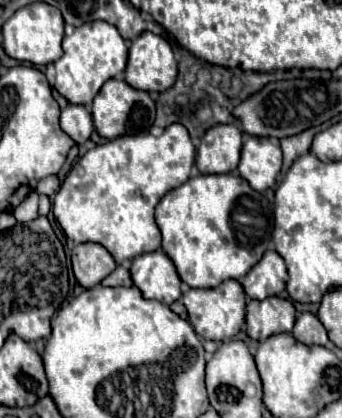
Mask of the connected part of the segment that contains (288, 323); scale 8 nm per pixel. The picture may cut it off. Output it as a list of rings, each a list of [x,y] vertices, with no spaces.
[[[269,296],[265,300],[249,300],[245,314],[247,334],[253,340],[265,340],[279,332],[291,332],[295,324],[295,308],[289,300]]]

